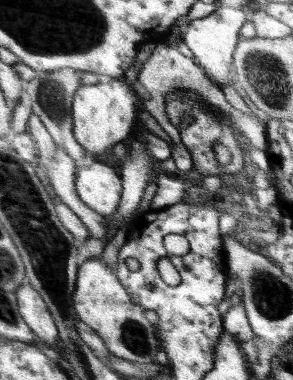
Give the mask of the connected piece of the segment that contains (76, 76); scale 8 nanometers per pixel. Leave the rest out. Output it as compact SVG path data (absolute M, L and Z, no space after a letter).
M57 69L52 71L37 72L35 78L24 86L24 92L29 96L32 112L41 120L48 134L53 138L56 146L61 146L65 154L69 155L75 162L82 164L86 162L87 153L85 149L75 141L73 137L73 118L71 108L73 97L77 89L82 86L81 71L75 69Z

